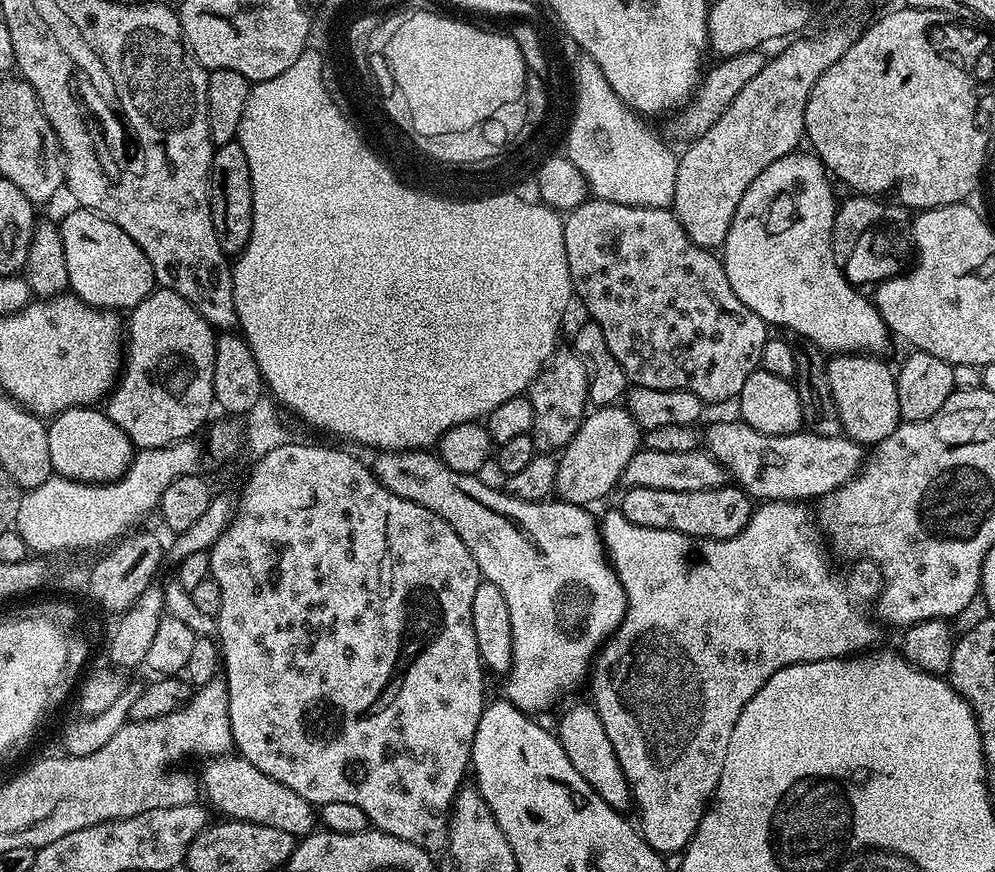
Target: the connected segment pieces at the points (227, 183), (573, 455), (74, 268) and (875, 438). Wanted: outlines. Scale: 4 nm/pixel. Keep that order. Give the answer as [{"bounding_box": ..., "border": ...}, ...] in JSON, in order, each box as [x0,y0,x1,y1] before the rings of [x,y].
[{"bounding_box":[208,139,254,258],"border":[[[239,139],[231,140],[219,145],[212,154],[212,171],[208,174],[208,201],[214,222],[214,234],[218,234],[218,242],[222,246],[224,255],[235,258],[240,251],[250,242],[252,229],[252,215],[254,214],[254,194],[250,182],[250,166],[246,162],[246,150],[242,150]]]},{"bounding_box":[555,406,642,506],"border":[[[600,406],[581,420],[574,438],[565,444],[556,465],[555,495],[568,504],[592,506],[624,479],[630,458],[642,447],[642,430],[624,406]]]},{"bounding_box":[58,206,156,310],"border":[[[79,206],[73,207],[73,209],[73,212],[58,224],[62,234],[62,247],[66,249],[66,274],[71,295],[95,308],[109,310],[121,310],[120,308],[131,310],[141,304],[154,291],[156,275],[152,273],[150,262],[146,258],[146,254],[142,254],[138,242],[134,242],[134,238],[130,238],[130,234],[126,234],[126,230],[119,228],[107,216]]]},{"bounding_box":[828,354,902,446],"border":[[[836,354],[828,360],[828,381],[843,435],[865,446],[880,444],[902,423],[896,372],[876,354]]]}]

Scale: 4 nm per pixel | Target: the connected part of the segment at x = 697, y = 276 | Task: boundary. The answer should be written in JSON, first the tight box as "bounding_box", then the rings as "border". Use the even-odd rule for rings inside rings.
{"bounding_box":[563,198,770,405],"border":[[[589,198],[583,204],[573,208],[563,217],[564,237],[566,238],[566,262],[570,266],[570,278],[574,285],[575,295],[584,303],[587,315],[598,326],[602,326],[602,334],[606,334],[606,346],[610,346],[610,354],[618,358],[618,366],[627,374],[629,381],[635,387],[649,388],[650,390],[686,390],[690,394],[698,394],[698,398],[705,405],[720,404],[723,400],[735,401],[740,395],[742,386],[746,386],[746,378],[760,368],[762,346],[770,338],[769,325],[764,323],[762,317],[754,314],[750,306],[746,306],[734,294],[730,286],[730,278],[726,278],[726,270],[721,257],[715,251],[703,248],[694,243],[682,230],[675,212],[667,208],[635,208],[622,206],[618,202],[606,202]]]}

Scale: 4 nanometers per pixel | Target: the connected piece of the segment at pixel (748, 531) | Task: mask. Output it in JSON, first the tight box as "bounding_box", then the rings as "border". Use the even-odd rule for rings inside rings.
{"bounding_box":[590,500,884,854],"border":[[[769,500],[761,503],[759,507],[753,511],[752,517],[746,522],[746,526],[738,534],[734,534],[734,538],[726,538],[725,540],[702,538],[701,536],[687,536],[678,530],[658,530],[650,526],[638,526],[634,522],[627,520],[619,510],[612,510],[612,512],[606,513],[604,520],[602,516],[602,519],[599,521],[598,531],[601,540],[604,541],[604,551],[608,554],[608,563],[612,565],[617,578],[622,582],[622,590],[626,594],[626,602],[628,605],[626,606],[626,614],[622,618],[622,622],[616,627],[616,631],[604,641],[600,651],[596,653],[595,661],[590,669],[590,684],[592,680],[592,697],[590,697],[590,703],[592,707],[596,709],[598,718],[602,718],[602,726],[606,726],[606,738],[610,738],[610,746],[614,746],[614,754],[618,756],[618,766],[622,766],[622,774],[626,776],[628,788],[632,792],[632,804],[634,808],[640,811],[640,820],[638,819],[640,835],[643,836],[645,842],[658,853],[669,854],[668,852],[676,852],[675,854],[680,854],[688,847],[689,842],[692,840],[692,835],[696,833],[696,827],[700,825],[700,819],[704,817],[704,812],[707,810],[712,797],[716,795],[718,778],[722,778],[722,762],[726,762],[726,746],[730,746],[730,734],[734,731],[734,722],[738,722],[738,714],[742,714],[746,702],[750,702],[750,698],[754,698],[754,694],[758,694],[758,690],[762,690],[762,686],[775,672],[791,664],[805,664],[806,662],[818,662],[819,660],[838,660],[853,654],[863,653],[875,645],[872,643],[876,640],[877,621],[870,615],[870,605],[879,597],[880,590],[884,586],[884,576],[880,573],[880,568],[873,560],[857,559],[855,563],[853,563],[856,565],[854,565],[845,576],[839,576],[839,574],[828,565],[829,553],[827,551],[824,553],[823,550],[820,549],[822,533],[819,527],[813,523],[813,513],[809,511],[809,509],[807,512],[804,508],[807,507],[805,507],[803,503],[790,500]]]}

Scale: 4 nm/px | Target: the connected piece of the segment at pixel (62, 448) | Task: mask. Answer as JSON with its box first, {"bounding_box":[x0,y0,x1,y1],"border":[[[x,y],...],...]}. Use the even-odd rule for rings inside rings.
{"bounding_box":[46,407,132,484],"border":[[[99,407],[67,408],[51,417],[46,427],[55,475],[68,480],[85,480],[87,484],[106,484],[109,480],[119,480],[132,465],[132,439],[110,419],[107,411]]]}

